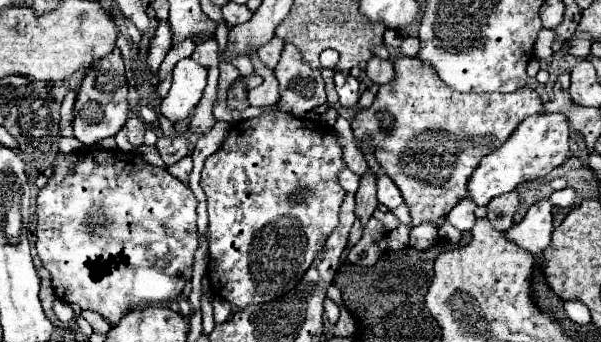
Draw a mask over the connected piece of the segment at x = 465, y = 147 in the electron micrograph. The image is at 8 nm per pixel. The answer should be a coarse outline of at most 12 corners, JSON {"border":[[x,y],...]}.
{"border":[[434,67],[354,117],[414,225],[468,195],[480,159],[544,103],[456,93]]}

